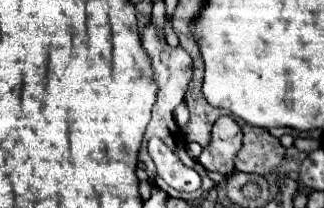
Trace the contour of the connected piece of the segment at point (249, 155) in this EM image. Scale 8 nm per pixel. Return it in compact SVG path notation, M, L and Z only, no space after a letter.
M237 118L237 124L243 130L243 146L237 154L235 168L241 172L269 174L285 158L287 148L279 138L271 136L265 128L249 126L245 120Z

